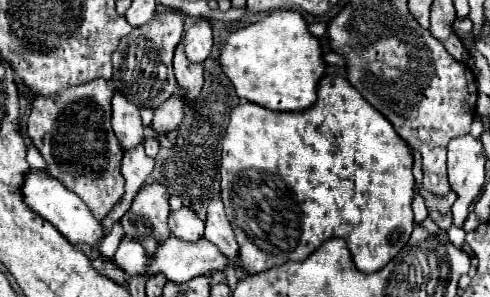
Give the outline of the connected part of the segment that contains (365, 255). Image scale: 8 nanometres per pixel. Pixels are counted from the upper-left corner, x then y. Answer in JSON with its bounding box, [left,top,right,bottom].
[220,75,414,275]

